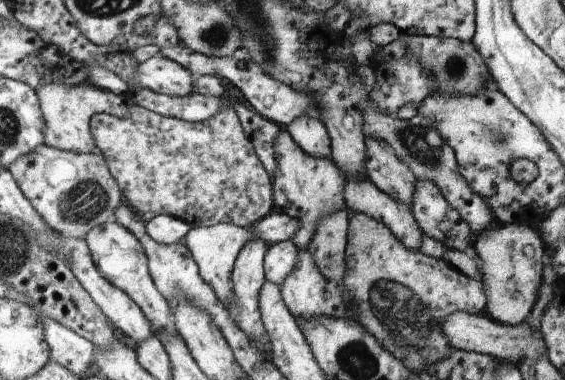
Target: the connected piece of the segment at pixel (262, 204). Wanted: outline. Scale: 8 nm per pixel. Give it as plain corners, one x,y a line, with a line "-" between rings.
130,98
129,113
129,117
105,112
97,114
93,118
92,135
97,150
108,160
108,167
117,178
127,204
137,211
142,220
148,222
165,214
179,218
191,227
214,226
225,222
249,228
271,213
274,200
274,195
271,195
271,177
267,175
252,141
247,139
247,133
231,106
223,106
205,122
193,123
173,116
148,114

